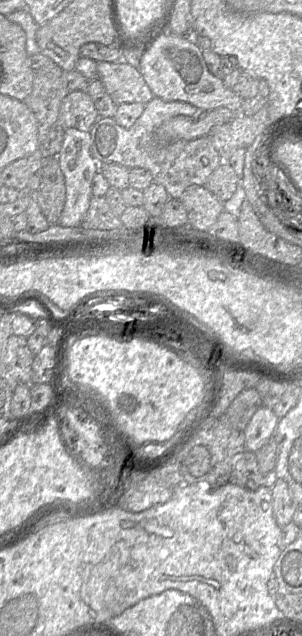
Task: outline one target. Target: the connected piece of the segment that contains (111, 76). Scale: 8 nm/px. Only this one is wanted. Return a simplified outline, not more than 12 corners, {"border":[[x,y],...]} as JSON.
{"border":[[121,60],[97,62],[106,92],[117,104],[150,102],[139,69]]}

